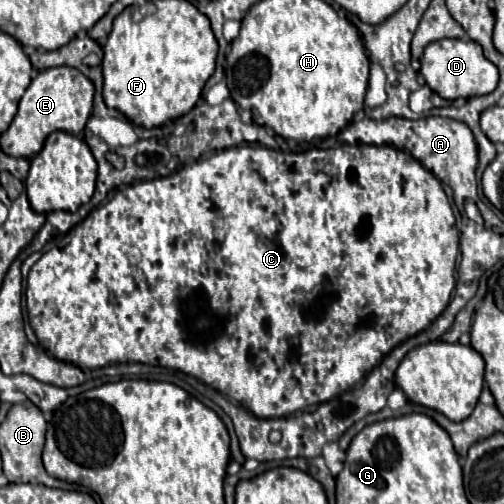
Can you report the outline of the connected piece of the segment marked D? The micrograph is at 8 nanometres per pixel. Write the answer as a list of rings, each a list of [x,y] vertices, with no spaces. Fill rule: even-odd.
[[[462,39],[434,41],[424,49],[420,63],[422,63],[420,73],[426,81],[426,85],[434,93],[438,93],[442,99],[488,95],[496,89],[496,85],[500,81],[496,65],[484,57],[482,47],[476,41],[462,41]]]

